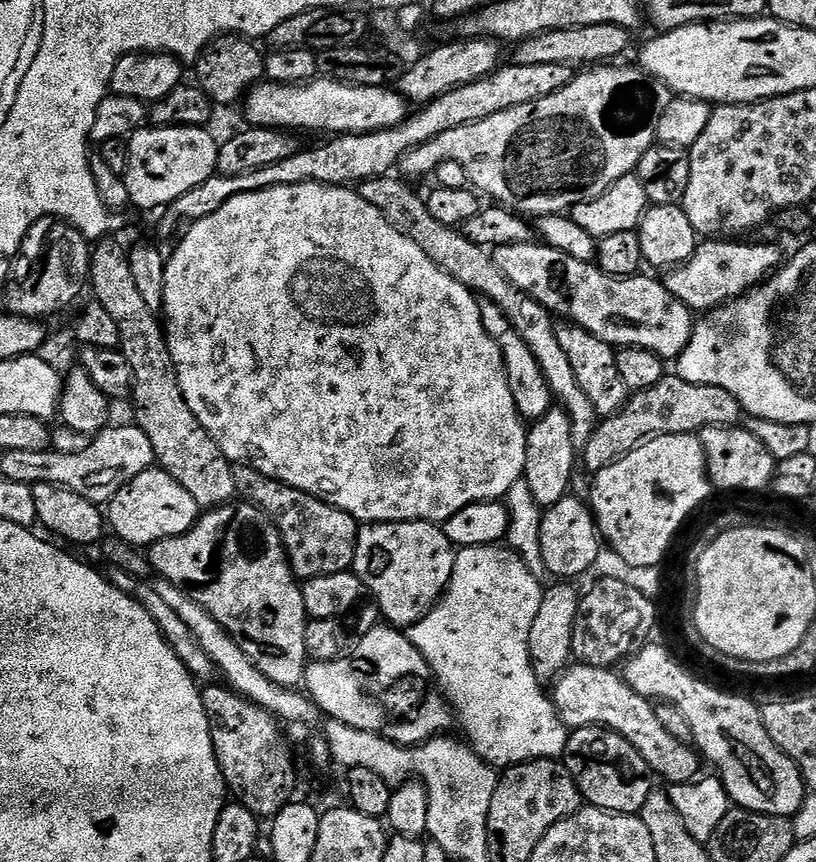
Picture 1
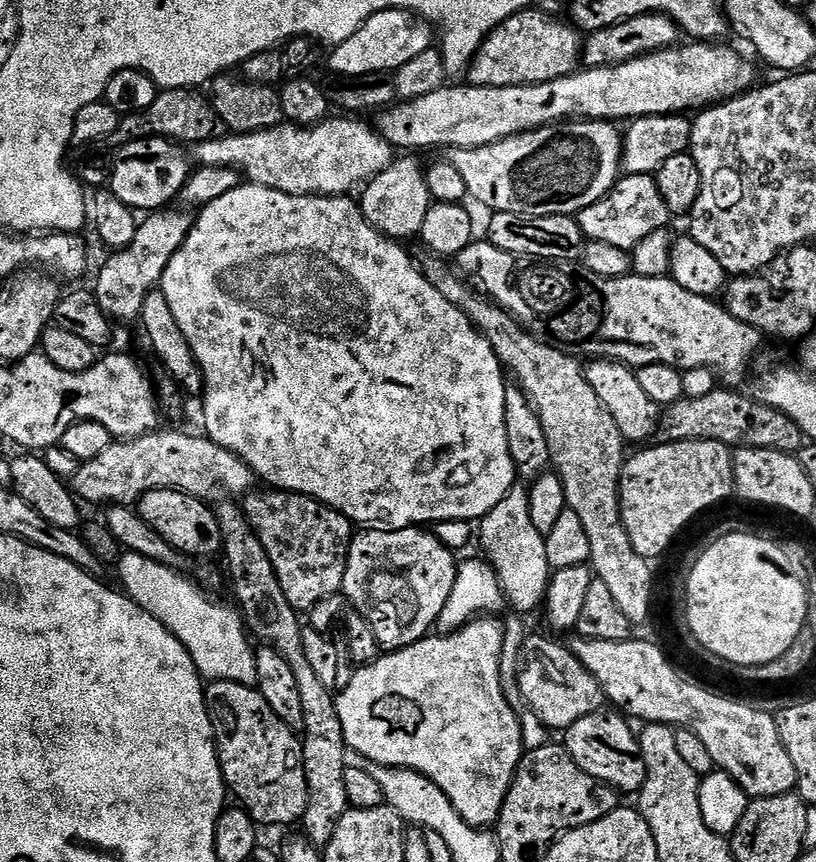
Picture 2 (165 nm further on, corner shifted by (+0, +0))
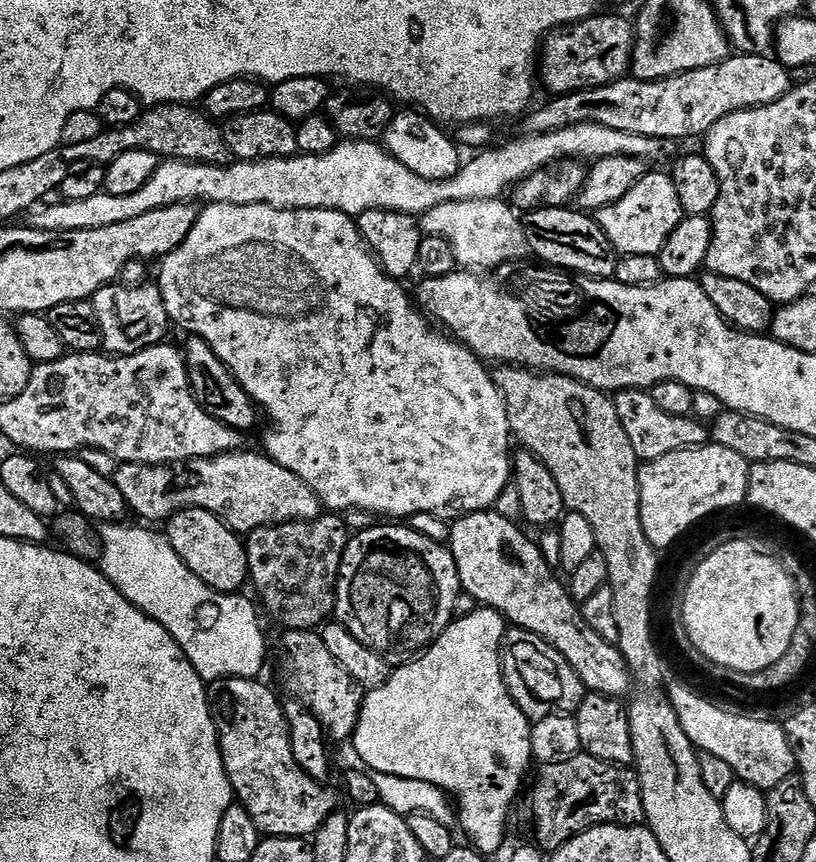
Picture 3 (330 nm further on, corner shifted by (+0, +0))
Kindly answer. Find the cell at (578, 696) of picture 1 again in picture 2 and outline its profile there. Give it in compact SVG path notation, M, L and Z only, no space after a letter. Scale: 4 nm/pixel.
M529 635L522 649L522 663L518 668L518 692L524 695L527 707L550 730L566 730L578 718L601 711L606 697L600 683L578 662L578 658L567 647L555 644L544 636Z

